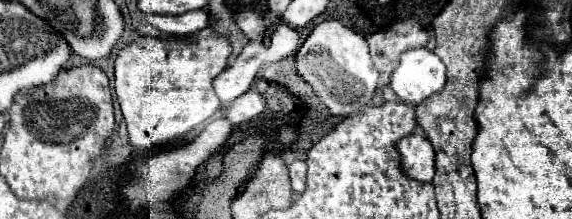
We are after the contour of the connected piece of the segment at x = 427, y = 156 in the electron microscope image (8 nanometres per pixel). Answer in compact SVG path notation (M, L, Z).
M409 135L395 143L401 171L419 183L431 183L435 175L435 153L423 135Z

